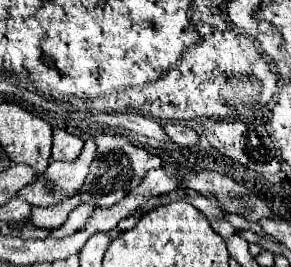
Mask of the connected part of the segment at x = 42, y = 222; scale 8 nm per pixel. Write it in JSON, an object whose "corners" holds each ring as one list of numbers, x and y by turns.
{"corners":[[76,196,66,198,60,204,54,204,48,208,34,208,32,206,32,214,30,214,28,222,36,228,58,228,66,222,70,210,74,210,76,206,80,206,80,198,76,198]]}

